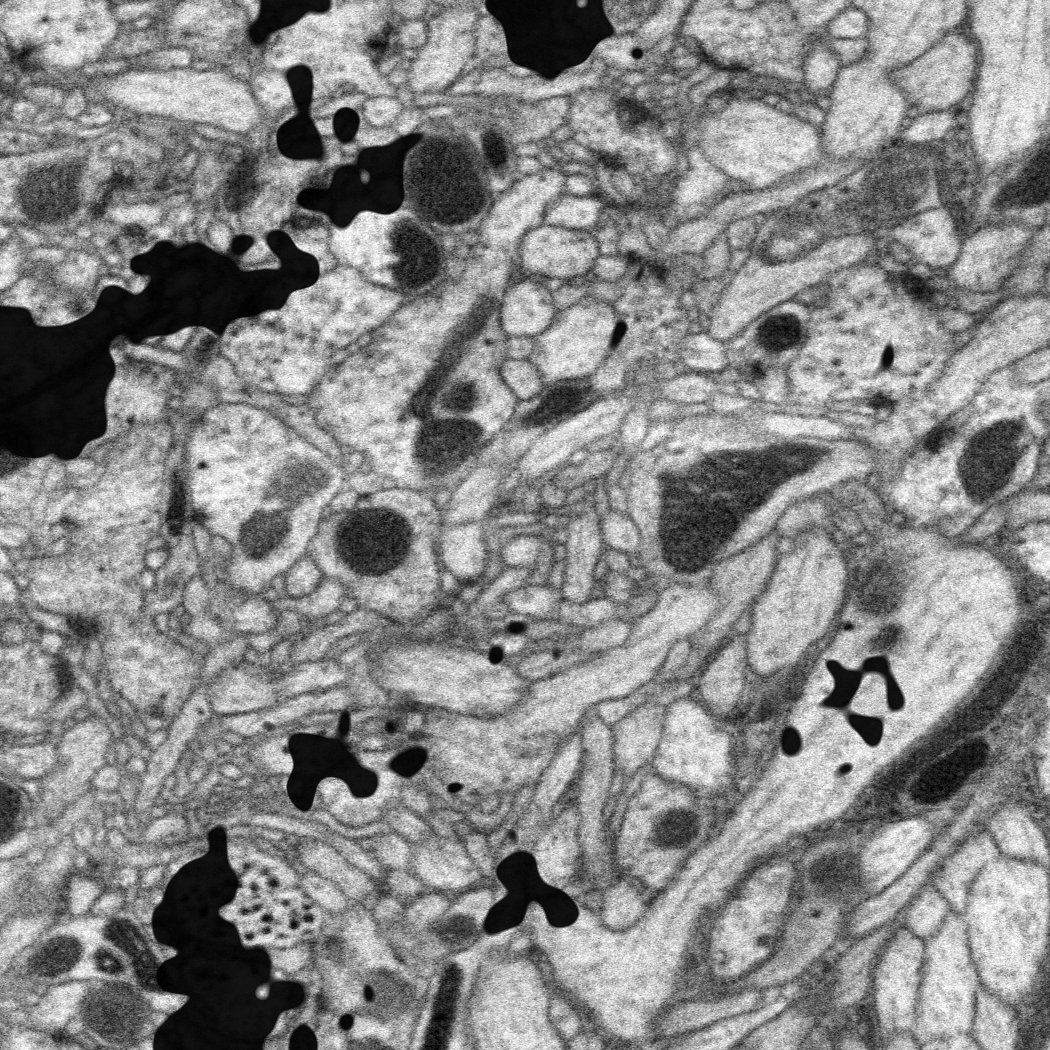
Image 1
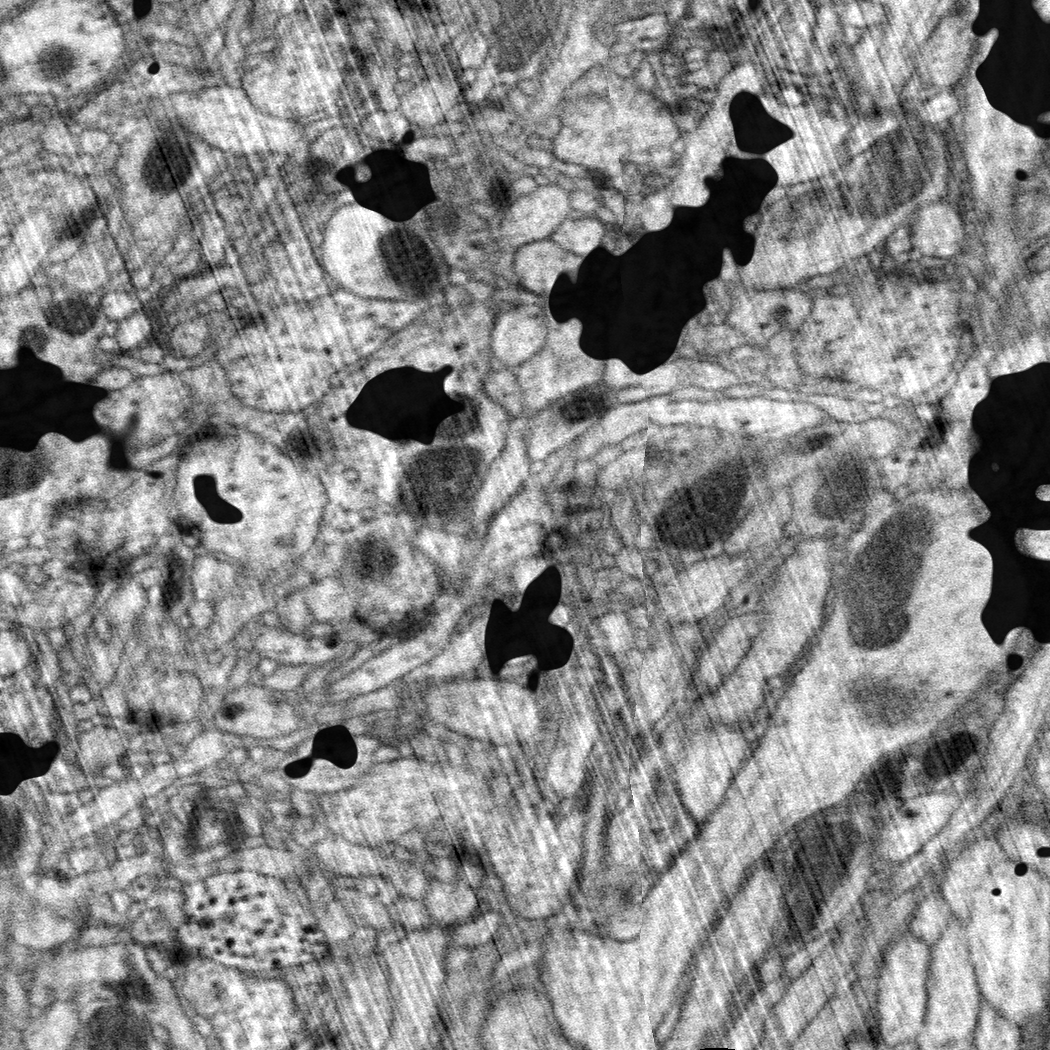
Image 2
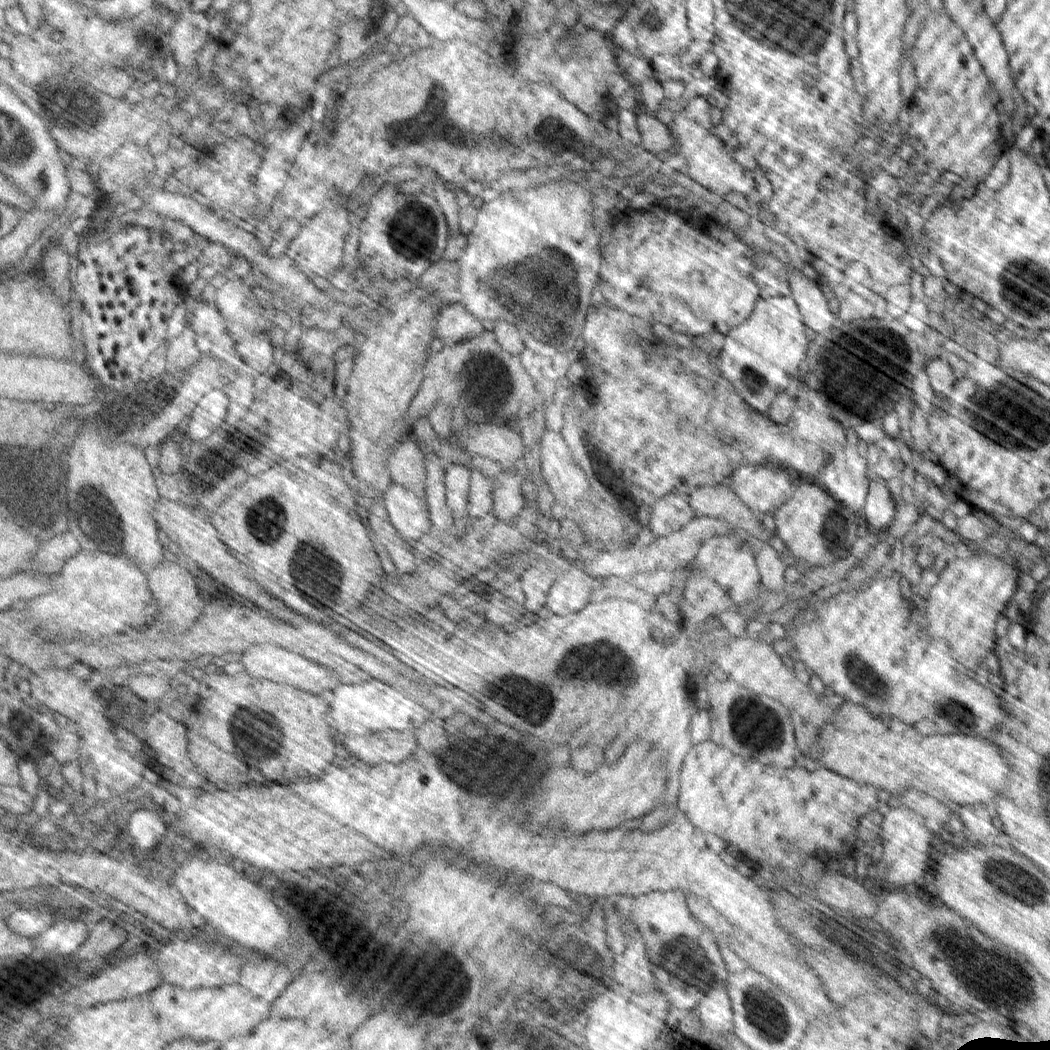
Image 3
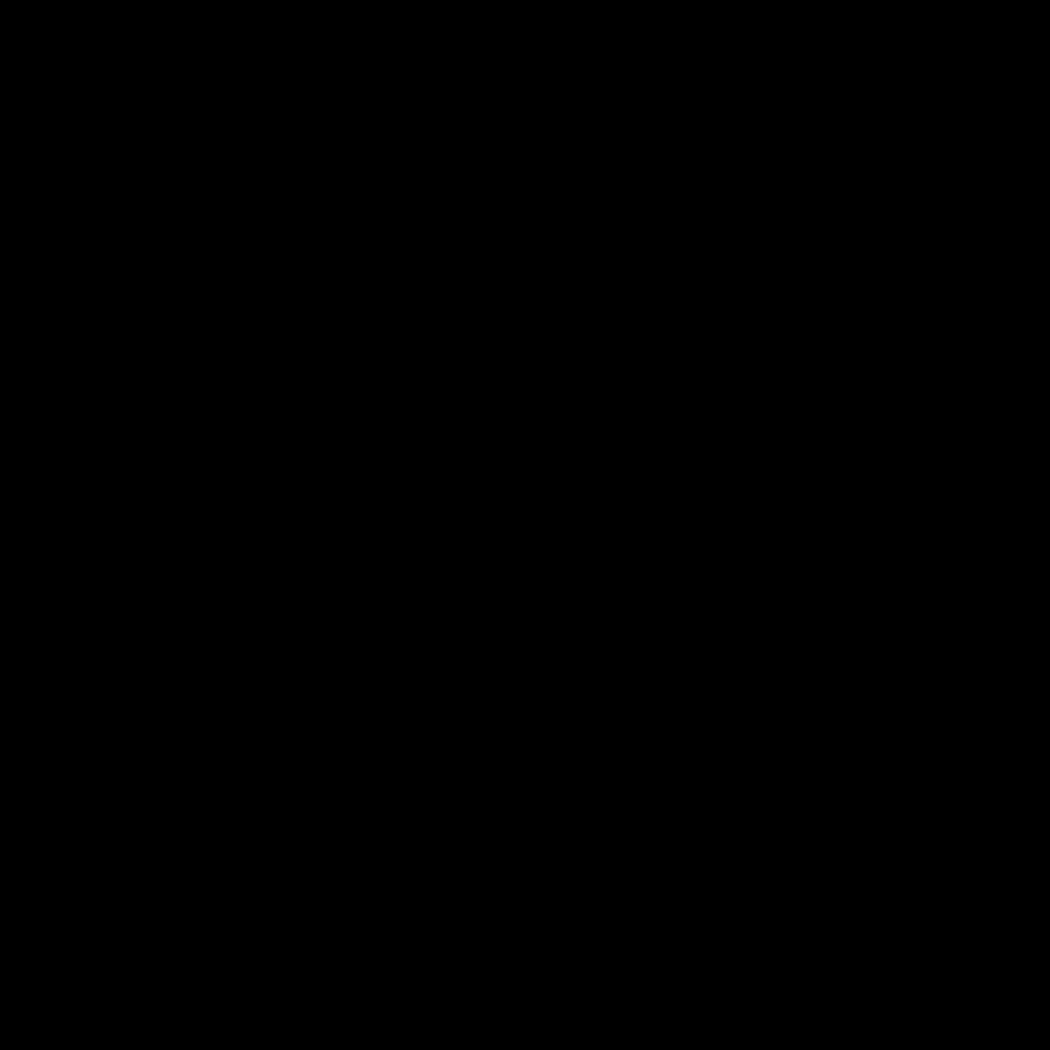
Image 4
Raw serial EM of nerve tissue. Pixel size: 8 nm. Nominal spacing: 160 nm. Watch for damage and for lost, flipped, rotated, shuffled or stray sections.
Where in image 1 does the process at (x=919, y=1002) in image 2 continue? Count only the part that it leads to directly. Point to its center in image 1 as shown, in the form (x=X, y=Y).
(x=896, y=980)

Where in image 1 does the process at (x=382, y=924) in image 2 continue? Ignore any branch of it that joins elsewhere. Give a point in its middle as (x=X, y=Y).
(x=320, y=858)

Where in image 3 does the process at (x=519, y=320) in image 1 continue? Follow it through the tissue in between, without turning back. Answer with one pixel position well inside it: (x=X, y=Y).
(x=765, y=489)

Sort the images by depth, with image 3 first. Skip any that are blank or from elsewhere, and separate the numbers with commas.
3, 1, 2

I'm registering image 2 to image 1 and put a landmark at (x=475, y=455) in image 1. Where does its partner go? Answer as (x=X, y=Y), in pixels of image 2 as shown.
(x=475, y=471)

